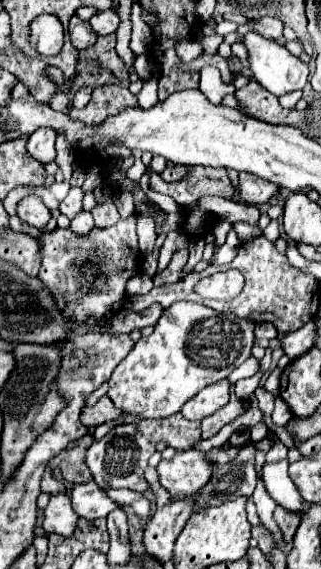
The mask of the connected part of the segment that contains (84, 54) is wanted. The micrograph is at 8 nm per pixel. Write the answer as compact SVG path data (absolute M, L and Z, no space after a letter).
M115 33L105 35L105 37L97 37L95 45L79 51L79 61L95 63L103 69L109 69L119 81L128 80L129 72L123 63L123 59L115 51L115 43L117 43Z

